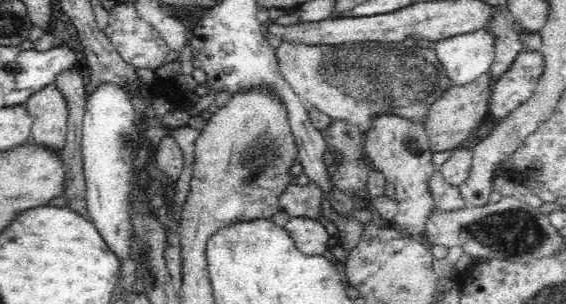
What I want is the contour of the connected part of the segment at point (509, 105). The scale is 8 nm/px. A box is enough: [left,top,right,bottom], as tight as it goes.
[488,52,545,119]

